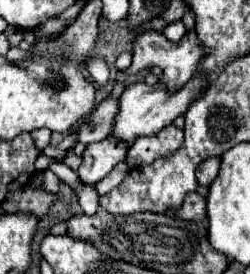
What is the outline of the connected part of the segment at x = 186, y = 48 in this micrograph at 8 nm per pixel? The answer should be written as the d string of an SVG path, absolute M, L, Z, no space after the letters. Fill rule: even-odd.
M148 31L136 37L136 43L133 43L133 60L130 67L125 71L127 74L136 74L137 72L145 69L146 67L162 67L164 75L162 75L162 83L168 85L170 93L178 91L196 71L198 71L198 63L204 57L204 47L198 41L196 31L188 31L178 43L168 41L162 33L158 31ZM136 49L136 50L135 50ZM134 55L138 55L135 57ZM135 57L135 58L134 58Z

